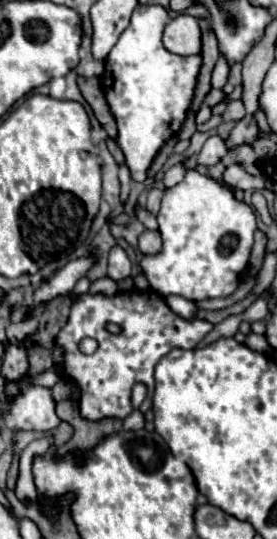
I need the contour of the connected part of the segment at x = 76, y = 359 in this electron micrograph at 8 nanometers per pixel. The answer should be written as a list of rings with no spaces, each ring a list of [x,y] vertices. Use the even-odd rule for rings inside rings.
[[[117,291],[115,295],[105,293],[83,293],[71,305],[67,325],[57,333],[55,345],[63,347],[63,361],[57,363],[61,377],[75,381],[79,387],[79,413],[87,421],[101,421],[107,417],[125,419],[133,413],[131,389],[137,383],[147,387],[147,399],[139,411],[151,409],[153,399],[153,367],[171,349],[195,349],[197,343],[213,329],[203,319],[183,319],[175,315],[165,299],[155,291]],[[107,323],[121,327],[121,333],[109,333]],[[81,339],[97,339],[99,347],[95,353],[85,355],[79,351]]]

